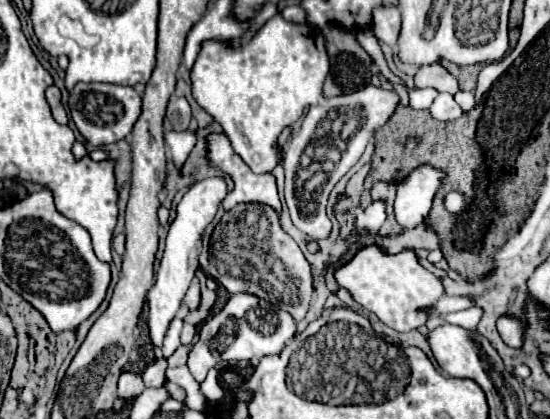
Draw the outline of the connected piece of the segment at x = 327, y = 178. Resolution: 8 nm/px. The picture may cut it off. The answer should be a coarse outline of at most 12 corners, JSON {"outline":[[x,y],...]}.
{"outline":[[366,85],[308,109],[284,155],[294,225],[328,237],[326,201],[394,115]]}

